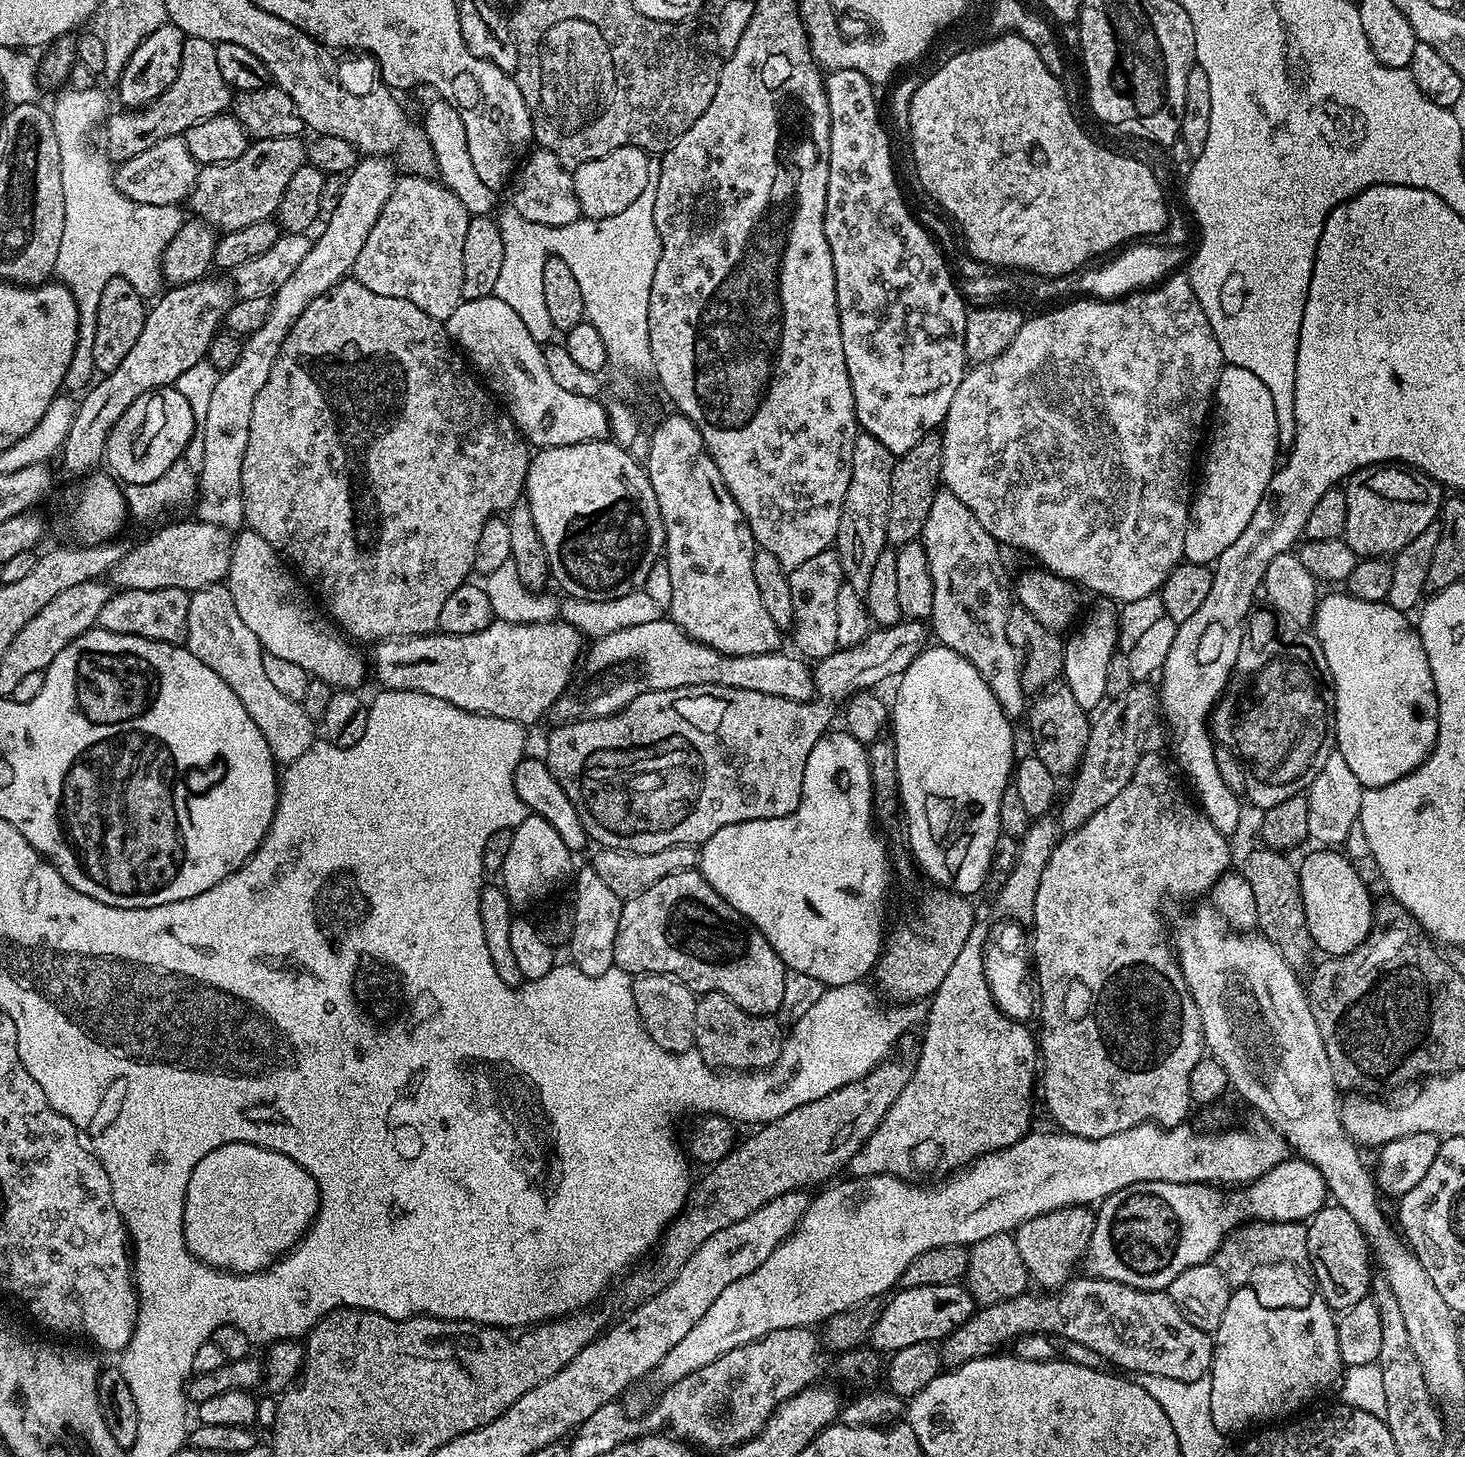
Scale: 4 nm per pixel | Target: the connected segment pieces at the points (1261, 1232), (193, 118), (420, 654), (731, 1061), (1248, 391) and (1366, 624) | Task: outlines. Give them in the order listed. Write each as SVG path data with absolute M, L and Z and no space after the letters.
M1250 1222L1242 1231L1229 1233L1212 1262L1218 1270L1222 1270L1222 1278L1226 1278L1228 1287L1233 1290L1269 1288L1276 1292L1284 1287L1283 1303L1293 1308L1305 1308L1314 1298L1313 1293L1308 1293L1308 1284L1310 1288L1314 1277L1308 1261L1307 1233L1307 1225L1302 1222Z
M187 37L184 41L184 57L178 70L178 78L157 99L135 110L119 110L107 117L108 148L106 152L113 161L123 162L147 150L154 143L171 136L183 136L190 126L206 118L227 113L232 103L233 89L218 70L216 45L206 38Z
M496 618L478 634L429 634L381 640L375 645L374 676L376 672L384 683L381 685L388 690L430 694L467 712L531 726L535 720L547 717L561 694L569 691L585 647L583 639L581 629L574 624L511 624Z
M717 992L703 993L694 1010L695 1051L711 1068L751 1072L770 1068L778 1062L784 1045L785 1029L776 1016L755 1016L742 1010L730 998Z
M1225 363L1220 377L1216 383L1216 395L1214 397L1214 420L1216 416L1216 429L1212 432L1212 437L1207 437L1206 447L1202 452L1202 460L1204 456L1204 477L1199 477L1198 487L1195 489L1192 497L1192 507L1188 510L1188 525L1186 526L1186 542L1184 543L1184 560L1189 564L1207 564L1211 565L1222 554L1222 550L1226 550L1226 546L1230 546L1230 542L1234 542L1234 538L1238 538L1238 534L1242 534L1242 530L1246 530L1246 522L1250 522L1250 517L1254 515L1254 510L1258 510L1258 502L1262 502L1265 490L1268 489L1268 483L1273 472L1277 471L1278 460L1276 464L1276 452L1280 448L1280 439L1278 438L1278 422L1274 418L1274 398L1270 398L1270 390L1266 390L1266 386L1254 374L1250 374L1250 370L1242 370L1242 366L1234 366Z
M1339 594L1340 596L1328 596L1319 601L1316 605L1316 618L1314 621L1314 635L1320 649L1324 651L1324 657L1328 663L1328 670L1332 677L1332 687L1336 694L1336 748L1342 754L1342 758L1346 758L1354 778L1358 778L1358 782L1365 788L1381 788L1382 786L1390 786L1390 782L1398 782L1400 778L1406 774L1410 774L1420 765L1421 762L1428 759L1428 753L1432 751L1432 747L1436 744L1438 738L1438 702L1436 701L1436 691L1434 690L1434 678L1430 674L1430 662L1426 658L1426 650L1420 641L1420 633L1408 621L1409 617L1403 612L1394 610L1386 602L1379 604L1378 602L1362 602L1362 598L1354 598L1347 594Z

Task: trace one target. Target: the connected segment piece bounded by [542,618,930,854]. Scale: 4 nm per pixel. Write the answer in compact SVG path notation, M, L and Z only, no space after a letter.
M907 618L899 624L876 626L869 631L868 637L849 648L837 648L824 660L819 661L814 668L814 688L819 698L810 700L791 700L790 698L778 698L774 694L758 694L758 690L738 690L730 686L714 686L703 684L702 686L682 686L670 690L658 690L638 694L634 702L630 702L621 712L615 712L612 716L599 716L593 720L569 720L555 725L556 729L548 736L548 749L542 753L543 759L548 765L550 774L562 786L566 798L574 806L578 818L583 822L584 828L597 845L606 848L620 848L623 852L637 852L638 854L654 854L658 850L666 850L670 846L690 844L693 846L703 845L722 826L734 826L738 822L750 822L751 820L765 820L766 818L782 818L788 816L802 798L802 778L806 774L806 758L810 758L810 750L814 750L814 742L822 738L825 732L833 727L832 715L836 712L836 704L832 700L847 701L849 697L861 690L872 690L883 680L899 678L905 670L918 658L918 654L924 651L930 640L930 632L919 620Z

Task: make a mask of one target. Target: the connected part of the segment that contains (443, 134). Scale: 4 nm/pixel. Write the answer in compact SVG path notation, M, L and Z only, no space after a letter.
M439 98L433 100L433 104L424 112L422 127L424 133L430 138L436 159L436 168L441 174L445 187L451 189L458 198L458 202L462 202L462 206L466 206L469 217L487 216L495 213L498 208L498 203L496 204L497 189L486 186L486 182L482 182L482 178L478 178L477 172L474 171L474 162L470 162L469 125L449 100Z

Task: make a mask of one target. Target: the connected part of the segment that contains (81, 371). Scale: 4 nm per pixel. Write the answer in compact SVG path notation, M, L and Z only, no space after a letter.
M65 87L63 91L50 104L54 134L58 134L62 198L66 202L66 222L58 242L54 276L70 290L80 323L74 358L70 358L64 388L72 394L83 394L88 391L98 372L94 364L93 345L95 318L103 288L111 279L122 278L130 282L143 298L155 297L161 291L164 253L184 225L186 216L179 212L180 208L175 204L154 206L134 202L117 190L113 180L113 161L103 151L95 152L87 144L88 135L99 124L101 127L105 123L107 98L100 93L99 87L90 90Z

